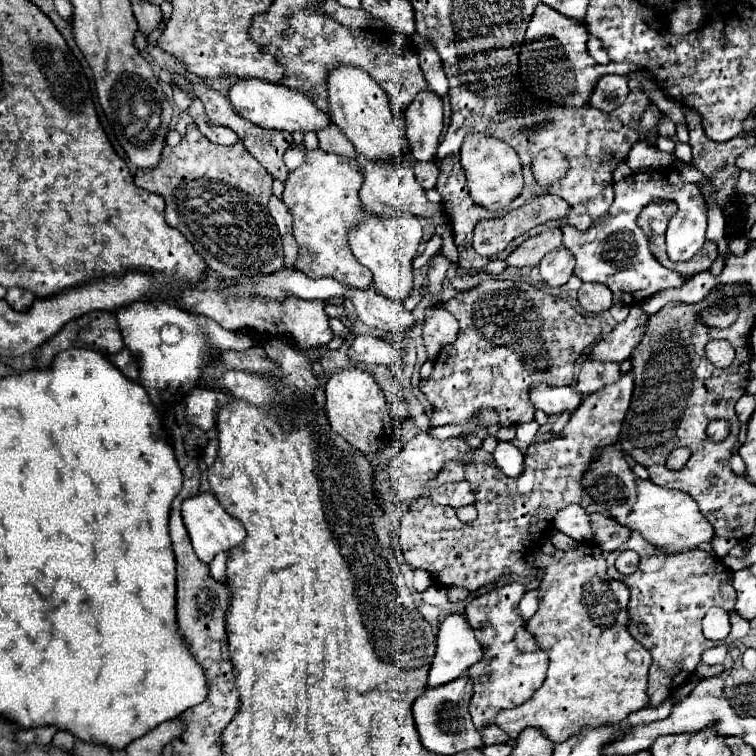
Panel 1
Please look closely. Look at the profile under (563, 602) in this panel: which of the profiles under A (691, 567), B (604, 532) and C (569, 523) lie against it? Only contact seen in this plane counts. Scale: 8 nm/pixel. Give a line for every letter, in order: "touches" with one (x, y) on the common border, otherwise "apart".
A: touches (628, 624)
B: touches (598, 546)
C: touches (572, 537)

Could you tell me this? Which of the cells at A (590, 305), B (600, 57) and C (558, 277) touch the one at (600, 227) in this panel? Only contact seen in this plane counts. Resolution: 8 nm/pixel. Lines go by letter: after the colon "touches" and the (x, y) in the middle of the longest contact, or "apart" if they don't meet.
A: touches (604, 285)
B: apart
C: touches (572, 255)

